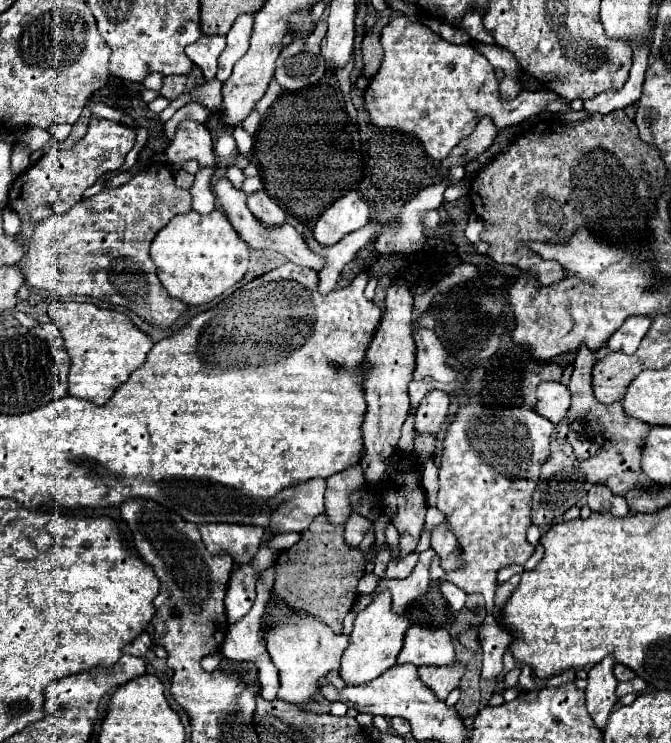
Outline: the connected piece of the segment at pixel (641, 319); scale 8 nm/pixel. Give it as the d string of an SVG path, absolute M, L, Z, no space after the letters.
M644 315L628 317L622 323L622 327L618 331L614 331L612 337L608 339L608 351L622 351L626 355L632 355L632 351L638 349L642 337L650 329L650 321L652 319L644 317Z

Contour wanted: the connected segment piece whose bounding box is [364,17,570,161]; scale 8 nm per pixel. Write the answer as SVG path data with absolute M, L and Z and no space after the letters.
M396 17L384 27L382 47L382 65L364 93L364 109L368 111L370 125L416 135L426 153L436 161L448 157L448 153L474 131L484 115L492 117L498 129L506 129L544 111L570 111L568 101L546 88L520 91L516 99L502 101L494 67L478 49L470 43L448 43L430 27L414 23L408 17Z

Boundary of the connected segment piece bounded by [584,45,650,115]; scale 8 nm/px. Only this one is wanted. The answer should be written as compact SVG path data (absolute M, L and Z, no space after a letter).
M636 45L634 47L634 63L630 69L630 77L626 81L626 85L618 91L604 91L588 101L584 101L584 111L588 115L592 113L610 113L610 111L618 111L624 109L628 105L632 105L634 101L638 101L640 93L642 93L642 83L644 83L644 73L648 67L648 45Z

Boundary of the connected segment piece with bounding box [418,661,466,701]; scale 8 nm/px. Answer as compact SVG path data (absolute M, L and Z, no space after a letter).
M454 661L452 665L444 665L444 667L436 667L436 665L424 665L418 667L418 675L420 679L436 693L438 699L446 699L446 695L460 685L462 675L466 673L466 667L460 661Z

